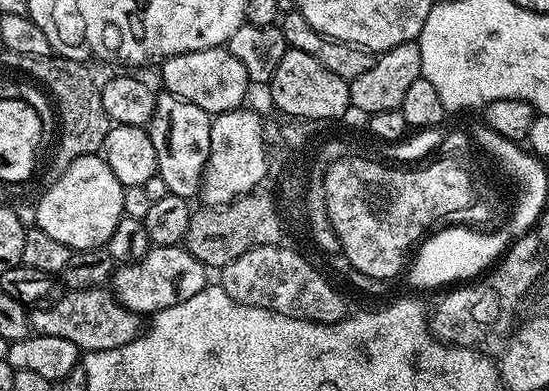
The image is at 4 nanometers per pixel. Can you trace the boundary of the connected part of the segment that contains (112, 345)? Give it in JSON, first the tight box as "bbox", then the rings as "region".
{"bbox":[29,287,144,352],"region":[[[93,287],[79,291],[66,291],[56,301],[47,307],[36,307],[29,312],[30,330],[35,335],[44,337],[65,337],[76,345],[79,352],[103,351],[104,349],[120,349],[120,345],[128,345],[143,330],[144,323],[137,311],[128,310],[114,295],[113,290],[106,287]]]}

